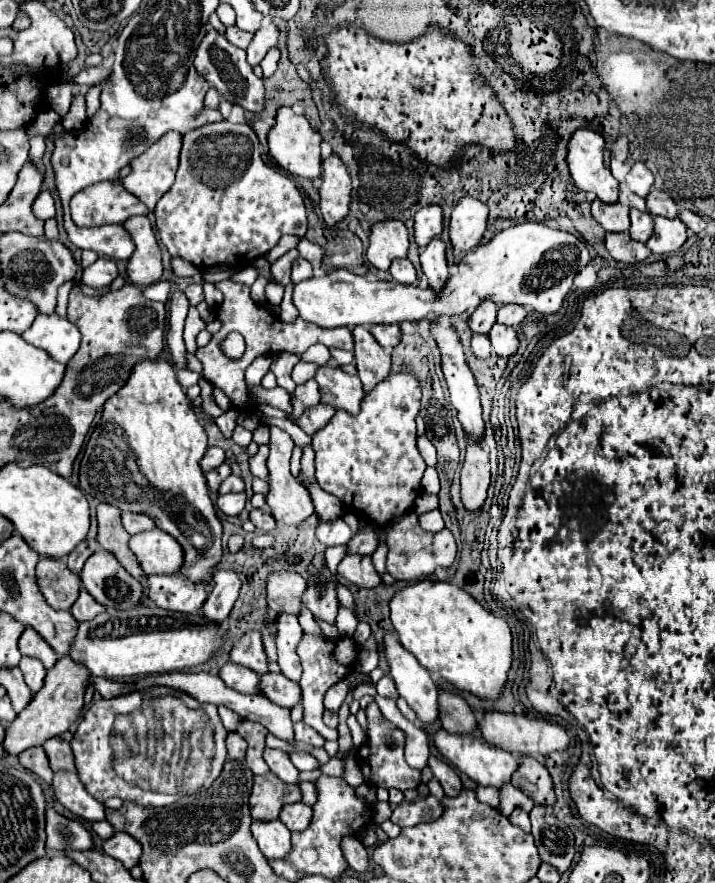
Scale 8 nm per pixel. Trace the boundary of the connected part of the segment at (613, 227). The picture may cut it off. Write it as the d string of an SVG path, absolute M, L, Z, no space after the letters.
M595 200L591 204L591 212L605 232L627 232L629 230L629 208L623 204L603 204L601 200Z

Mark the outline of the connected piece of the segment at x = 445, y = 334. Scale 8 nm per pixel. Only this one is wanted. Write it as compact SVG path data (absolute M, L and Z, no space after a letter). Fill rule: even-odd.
M435 322L431 324L431 332L439 344L439 350L441 350L441 356L443 356L443 374L445 374L445 380L447 380L447 388L449 388L449 394L451 394L451 402L457 410L457 418L467 434L467 440L471 442L483 442L483 436L485 436L485 422L481 418L481 404L479 404L479 390L477 390L477 384L475 384L475 378L465 362L465 354L463 354L463 348L459 344L459 338L455 334L455 330L451 328L439 328Z

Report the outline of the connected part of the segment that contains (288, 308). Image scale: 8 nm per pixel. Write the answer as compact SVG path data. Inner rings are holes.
M293 284L285 286L285 296L283 296L281 314L279 314L279 318L281 318L283 322L293 322L293 320L299 316L299 314L297 314L297 308L295 308L293 302L291 302L291 292L293 292Z

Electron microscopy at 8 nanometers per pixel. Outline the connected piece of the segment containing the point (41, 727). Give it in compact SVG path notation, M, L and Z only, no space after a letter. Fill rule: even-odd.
M69 654L61 656L57 660L57 664L47 672L45 684L33 696L31 704L21 714L17 714L17 718L5 730L5 740L3 740L5 754L17 756L27 748L43 746L49 738L55 738L55 736L67 732L67 728L79 718L79 714L83 710L83 694L85 694L87 686L91 684L89 676L91 676L89 670L85 670L81 666L81 662L73 662L73 658L69 658Z

